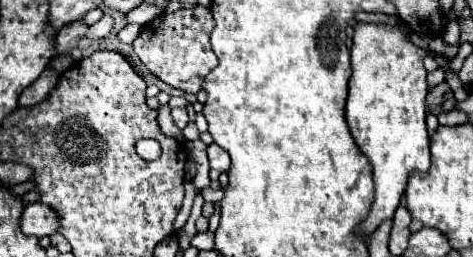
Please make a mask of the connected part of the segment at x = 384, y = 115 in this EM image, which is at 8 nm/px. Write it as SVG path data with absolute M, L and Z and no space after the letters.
M358 23L352 37L352 77L348 83L346 123L372 165L374 203L368 217L358 225L356 235L370 237L380 223L394 217L406 191L410 171L430 169L430 139L426 133L426 69L422 59L426 51L406 37L406 27Z

